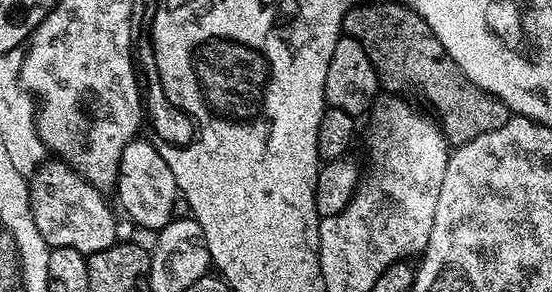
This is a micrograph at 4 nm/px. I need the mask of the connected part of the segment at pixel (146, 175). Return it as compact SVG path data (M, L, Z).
M143 138L132 140L123 150L114 190L127 214L140 227L150 232L160 231L173 219L173 203L178 200L180 194L174 174L171 173L166 160L157 153L155 143Z

